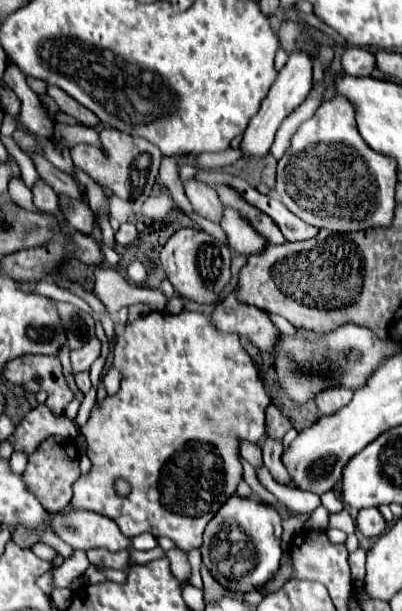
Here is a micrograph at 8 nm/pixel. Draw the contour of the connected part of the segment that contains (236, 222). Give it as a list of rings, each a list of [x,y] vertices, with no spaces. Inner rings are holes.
[[[224,207],[220,227],[228,237],[228,245],[240,255],[258,255],[268,247],[268,241],[232,207]]]

